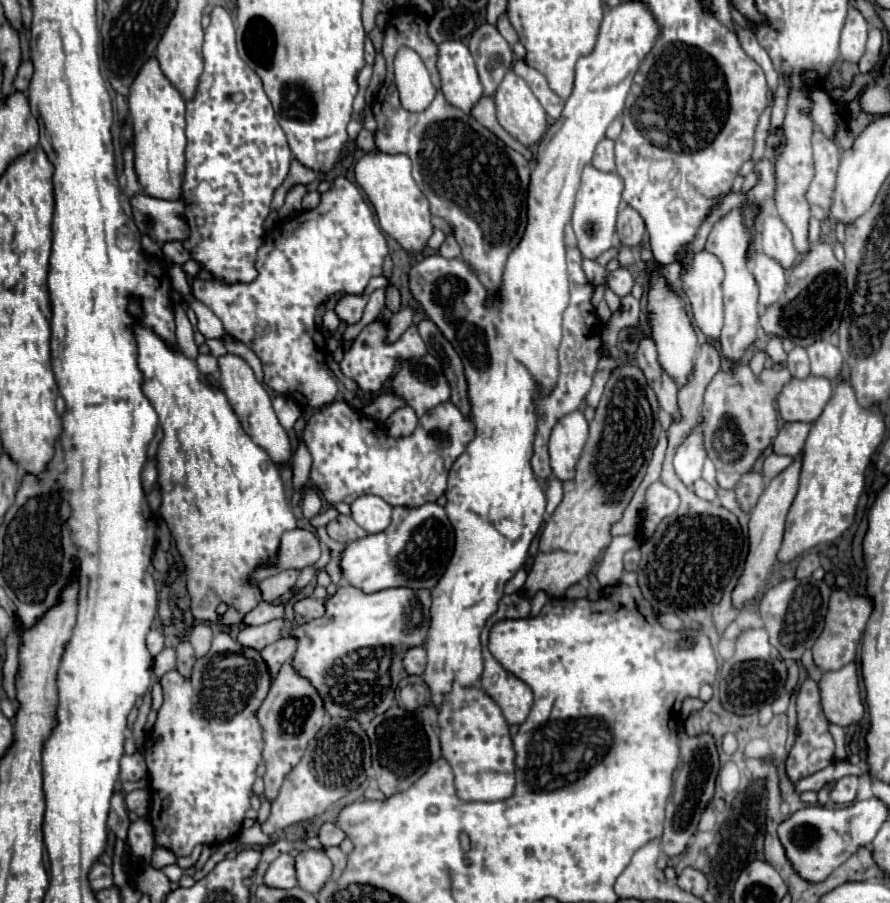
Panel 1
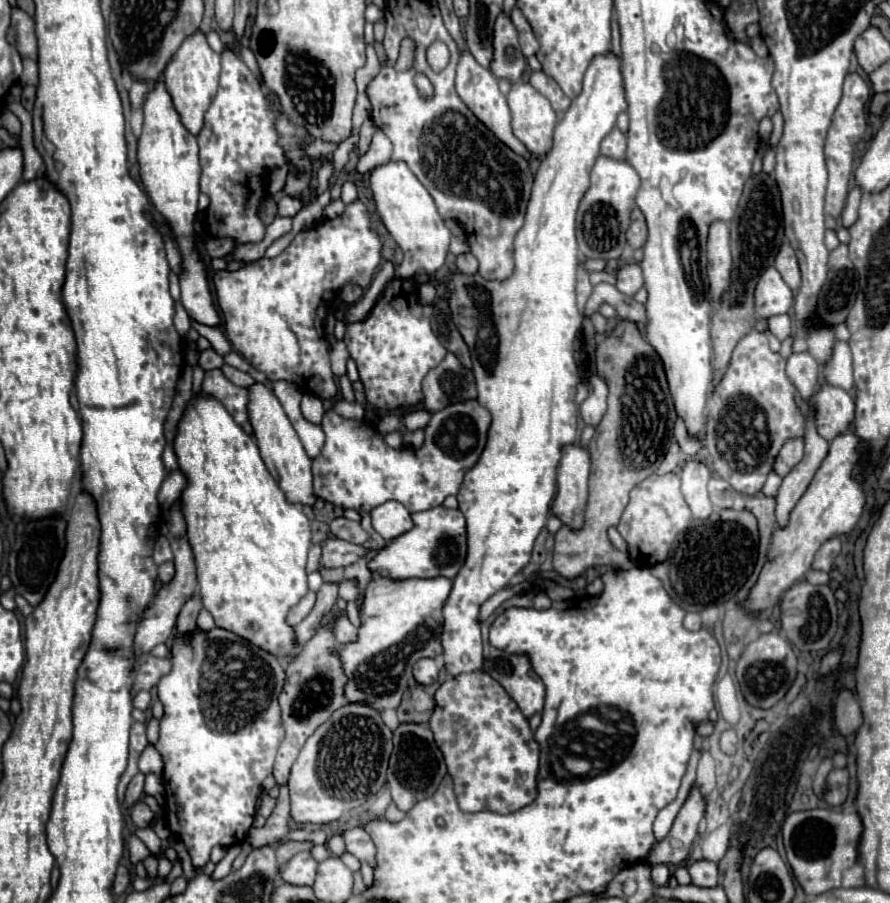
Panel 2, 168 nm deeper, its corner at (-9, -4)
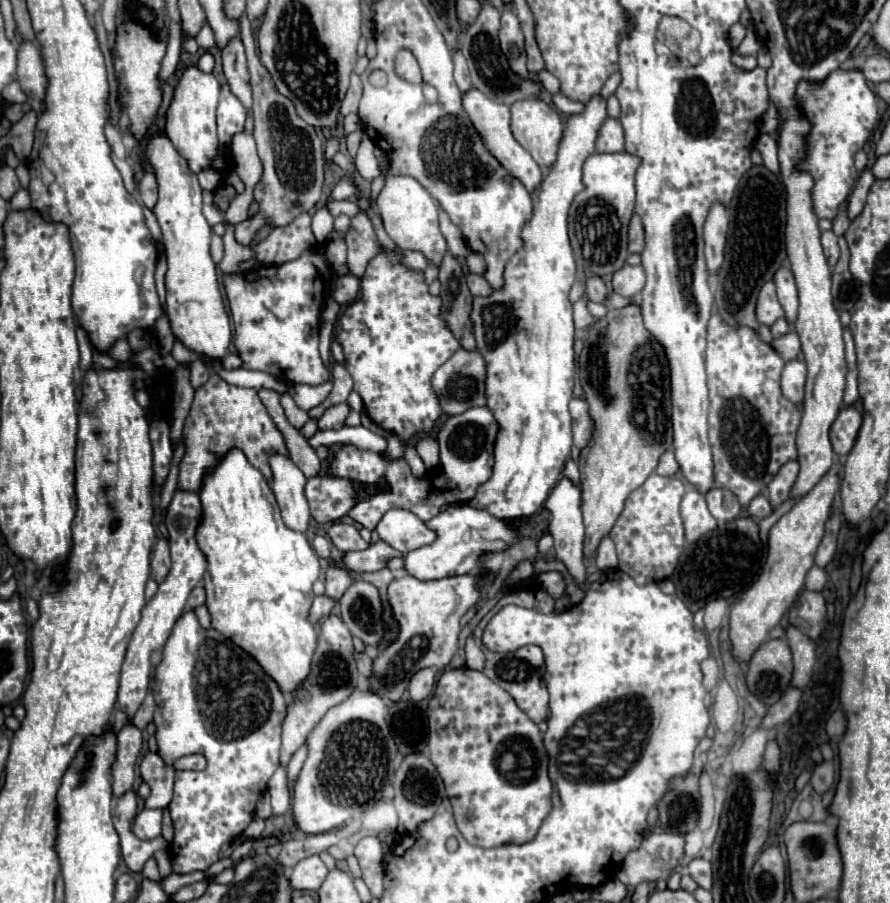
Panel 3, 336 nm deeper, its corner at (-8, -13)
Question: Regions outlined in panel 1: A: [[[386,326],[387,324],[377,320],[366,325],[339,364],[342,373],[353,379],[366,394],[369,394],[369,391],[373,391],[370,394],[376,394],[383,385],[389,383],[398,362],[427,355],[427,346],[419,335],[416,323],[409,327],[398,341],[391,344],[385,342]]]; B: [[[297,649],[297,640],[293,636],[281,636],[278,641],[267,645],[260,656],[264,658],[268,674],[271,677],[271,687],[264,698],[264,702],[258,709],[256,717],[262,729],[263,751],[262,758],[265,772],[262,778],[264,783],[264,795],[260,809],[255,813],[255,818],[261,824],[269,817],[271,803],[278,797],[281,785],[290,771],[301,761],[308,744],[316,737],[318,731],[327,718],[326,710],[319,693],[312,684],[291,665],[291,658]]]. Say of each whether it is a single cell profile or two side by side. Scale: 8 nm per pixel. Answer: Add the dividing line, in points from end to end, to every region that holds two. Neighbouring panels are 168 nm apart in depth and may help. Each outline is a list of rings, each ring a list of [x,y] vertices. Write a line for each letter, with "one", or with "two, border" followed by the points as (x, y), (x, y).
A: one
B: two, border (290, 660), (288, 659), (279, 668), (273, 680)

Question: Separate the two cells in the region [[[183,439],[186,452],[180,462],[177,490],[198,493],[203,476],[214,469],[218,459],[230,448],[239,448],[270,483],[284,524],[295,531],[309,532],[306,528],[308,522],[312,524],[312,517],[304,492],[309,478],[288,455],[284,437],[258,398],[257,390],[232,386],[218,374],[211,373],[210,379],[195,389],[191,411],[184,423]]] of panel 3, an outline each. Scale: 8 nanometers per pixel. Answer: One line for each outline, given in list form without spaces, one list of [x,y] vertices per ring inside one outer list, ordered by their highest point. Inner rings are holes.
[[[211,373],[210,379],[202,387],[195,389],[191,411],[188,414],[188,418],[186,418],[186,423],[184,423],[183,439],[186,445],[186,452],[180,462],[177,490],[184,490],[186,492],[198,493],[200,487],[202,487],[203,476],[214,469],[218,459],[224,456],[230,448],[242,450],[246,458],[255,468],[262,472],[269,483],[272,480],[269,465],[270,455],[274,453],[288,455],[284,437],[277,430],[276,425],[272,422],[272,418],[270,418],[266,411],[266,407],[258,398],[257,390],[232,386],[225,382],[223,378],[220,378],[218,374],[214,373]]]
[[[274,453],[269,457],[269,465],[272,476],[270,485],[280,508],[282,521],[292,530],[308,533],[309,529],[306,528],[308,528],[308,522],[312,524],[312,517],[304,490],[309,478],[292,461],[290,455]]]

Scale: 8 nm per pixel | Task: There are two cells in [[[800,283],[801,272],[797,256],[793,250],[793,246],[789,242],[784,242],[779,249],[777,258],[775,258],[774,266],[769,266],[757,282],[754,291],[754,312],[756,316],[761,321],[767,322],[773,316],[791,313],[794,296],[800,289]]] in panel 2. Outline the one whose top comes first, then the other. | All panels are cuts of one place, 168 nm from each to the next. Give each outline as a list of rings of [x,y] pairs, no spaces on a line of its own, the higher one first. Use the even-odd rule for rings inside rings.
[[[784,242],[781,245],[779,254],[774,261],[774,267],[783,277],[783,281],[792,289],[792,292],[798,292],[801,283],[801,272],[795,251],[789,242]]]
[[[769,266],[759,277],[754,291],[754,312],[763,322],[776,315],[791,313],[794,296],[779,271]]]

